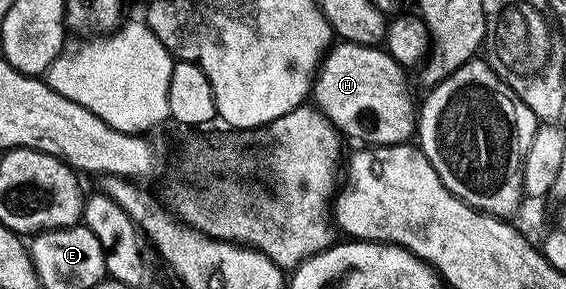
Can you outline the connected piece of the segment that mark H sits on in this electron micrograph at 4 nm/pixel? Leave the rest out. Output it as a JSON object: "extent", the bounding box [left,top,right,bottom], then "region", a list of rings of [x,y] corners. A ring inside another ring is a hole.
{"extent":[313,41,417,147],"region":[[[339,41],[334,44],[324,55],[322,63],[319,64],[319,70],[315,73],[315,82],[313,84],[313,103],[318,108],[318,111],[324,115],[330,122],[331,126],[339,130],[340,136],[351,139],[356,139],[356,144],[359,145],[374,145],[377,147],[392,147],[395,143],[406,143],[416,134],[417,131],[417,103],[411,100],[411,91],[407,88],[407,79],[404,68],[400,67],[398,61],[389,54],[386,50],[380,49],[378,46],[372,45],[366,47],[360,43],[348,43]]]}

